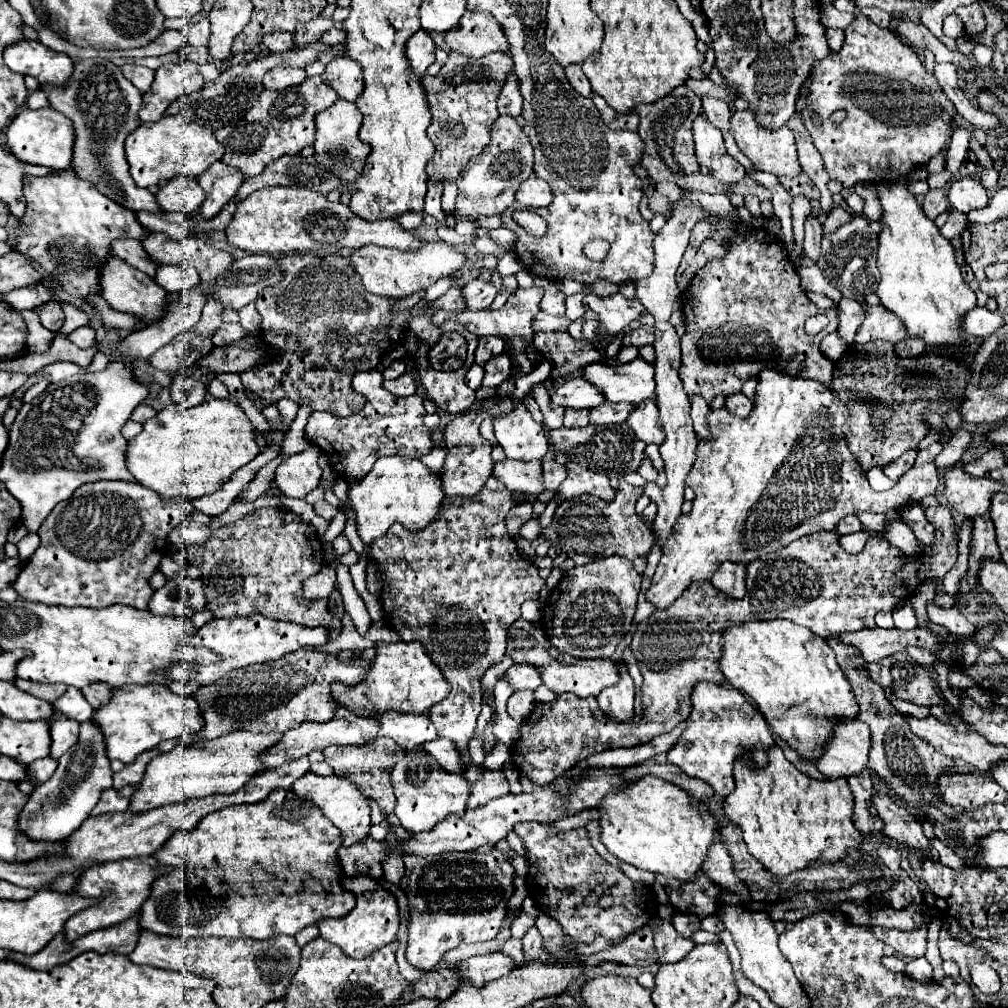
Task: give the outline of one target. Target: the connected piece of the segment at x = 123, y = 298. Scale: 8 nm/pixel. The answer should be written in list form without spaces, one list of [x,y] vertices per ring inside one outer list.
[[[111,254],[109,262],[105,262],[105,266],[101,266],[99,288],[101,288],[101,296],[113,308],[123,310],[123,312],[133,312],[135,316],[143,316],[147,324],[151,324],[163,316],[167,292],[161,286],[157,286],[153,282],[153,278],[149,278],[147,274],[141,274],[141,270],[133,270],[133,266],[129,266],[125,260],[117,258],[115,254]]]

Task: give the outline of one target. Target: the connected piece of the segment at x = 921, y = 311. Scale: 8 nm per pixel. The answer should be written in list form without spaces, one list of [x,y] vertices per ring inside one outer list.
[[[903,178],[877,182],[877,192],[883,206],[881,232],[877,234],[877,268],[881,270],[877,296],[881,304],[903,320],[909,336],[919,336],[929,346],[965,344],[961,318],[965,310],[975,308],[977,298],[961,276],[955,258],[957,248],[941,236],[935,220],[925,218],[921,204],[915,194],[909,194]]]

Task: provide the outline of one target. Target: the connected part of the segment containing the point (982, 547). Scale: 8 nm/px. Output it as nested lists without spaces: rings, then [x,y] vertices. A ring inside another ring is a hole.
[[[981,514],[981,518],[971,518],[973,522],[973,536],[969,544],[969,586],[977,586],[977,572],[979,572],[979,560],[981,558],[993,558],[999,560],[999,548],[995,542],[995,530],[989,514]]]

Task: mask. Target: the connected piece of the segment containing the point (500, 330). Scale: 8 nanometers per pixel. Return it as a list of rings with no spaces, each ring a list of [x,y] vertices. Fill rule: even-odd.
[[[533,286],[533,288],[529,288],[529,290],[519,288],[519,290],[507,300],[507,304],[505,304],[503,310],[499,310],[499,312],[493,312],[493,310],[465,312],[465,314],[459,316],[459,322],[461,322],[467,330],[471,330],[473,334],[477,334],[477,336],[497,334],[497,336],[509,340],[509,350],[511,350],[511,356],[513,356],[513,360],[515,360],[515,366],[519,366],[521,374],[529,374],[529,372],[533,370],[533,364],[529,362],[529,358],[527,358],[527,354],[525,354],[525,348],[531,346],[531,342],[533,342],[533,334],[535,334],[535,332],[533,332],[533,328],[531,328],[531,320],[533,320],[533,316],[539,312],[539,302],[541,302],[541,298],[543,298],[543,292],[545,292],[545,290],[543,290],[543,288],[537,288],[537,286]]]

